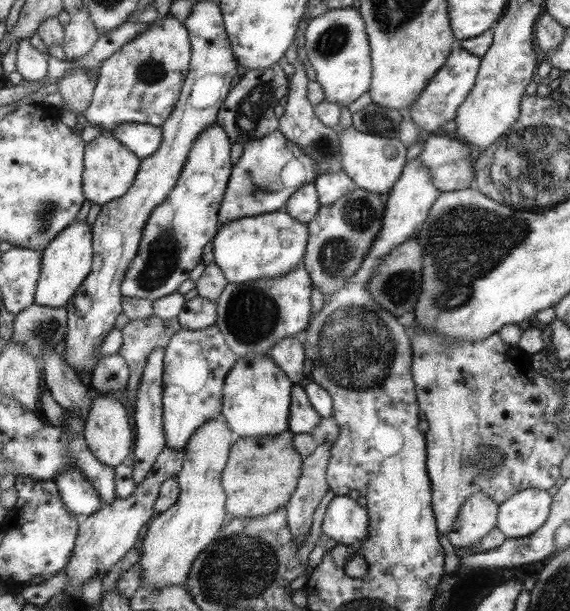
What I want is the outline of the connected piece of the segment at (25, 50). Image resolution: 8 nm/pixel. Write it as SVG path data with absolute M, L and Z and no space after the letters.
M21 39L17 46L16 70L25 81L39 82L45 78L48 69L47 54L42 54L30 43Z

